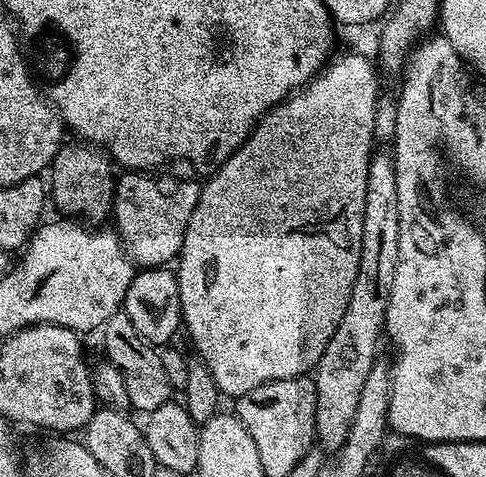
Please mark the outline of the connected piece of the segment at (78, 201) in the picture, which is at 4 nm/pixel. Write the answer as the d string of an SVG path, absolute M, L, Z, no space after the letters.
M62 144L53 156L51 174L51 201L57 204L58 214L69 219L80 219L85 223L105 223L113 212L113 187L115 165L102 150L88 144Z

